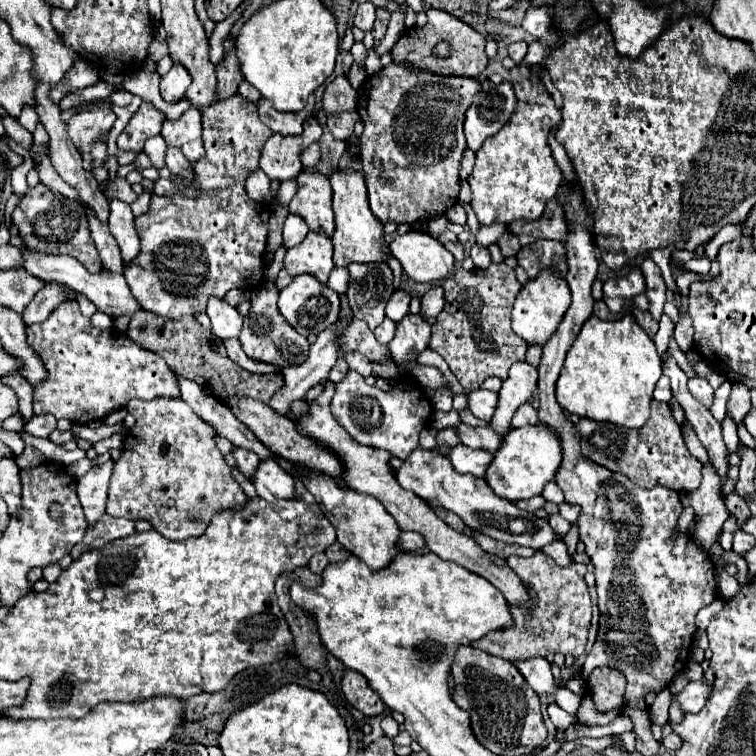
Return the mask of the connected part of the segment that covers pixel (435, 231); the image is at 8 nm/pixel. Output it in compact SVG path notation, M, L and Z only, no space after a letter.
M444 214L428 222L428 232L430 232L434 238L438 238L446 228L448 228L448 218L446 218Z

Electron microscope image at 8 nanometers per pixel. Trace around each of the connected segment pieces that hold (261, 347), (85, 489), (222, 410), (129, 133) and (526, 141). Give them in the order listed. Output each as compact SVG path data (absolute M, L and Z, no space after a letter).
M260 286L258 290L254 290L250 294L252 308L250 308L250 312L246 316L246 324L240 332L240 344L250 358L276 364L278 368L286 368L286 366L302 364L306 360L308 350L310 350L310 342L302 334L298 334L296 328L290 326L286 322L286 318L280 314L278 294L280 294L280 290L276 286Z
M108 460L106 464L92 466L82 478L78 478L78 498L86 512L88 524L98 522L106 510L108 484L112 472L114 472L114 460Z
M178 378L178 384L180 384L182 400L202 420L206 420L220 436L228 438L232 444L238 444L240 448L250 448L252 452L258 454L260 460L272 458L272 452L268 452L268 448L252 434L252 430L248 430L246 424L242 424L230 412L230 408L226 408L226 404L222 404L218 398L214 398L208 392L204 392L202 388L198 388L198 384L194 384L192 380Z
M142 102L138 112L130 118L124 132L118 136L120 152L142 152L144 142L156 134L160 134L164 122L164 114L154 108L152 102Z
M528 80L522 82L514 82L514 90L518 96L518 108L514 110L514 116L508 120L506 128L502 128L502 132L490 136L490 140L486 140L482 144L482 148L476 152L476 166L474 172L468 176L468 184L472 188L472 208L480 220L480 224L512 224L516 220L538 220L544 212L544 206L548 200L552 200L562 184L562 172L556 166L554 158L552 158L552 150L546 142L548 132L552 126L560 124L562 116L560 110L554 106L552 96L548 94L548 90L542 84L530 84Z

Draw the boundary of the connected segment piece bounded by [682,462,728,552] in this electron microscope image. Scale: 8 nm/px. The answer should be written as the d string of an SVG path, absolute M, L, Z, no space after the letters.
M710 462L704 464L702 476L704 480L700 488L690 494L682 494L682 502L684 506L692 506L698 516L698 528L692 534L692 540L698 548L710 552L722 532L722 524L728 518L728 510L720 496L720 476Z

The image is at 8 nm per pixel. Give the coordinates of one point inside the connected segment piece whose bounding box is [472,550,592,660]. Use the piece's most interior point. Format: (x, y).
(559, 622)

